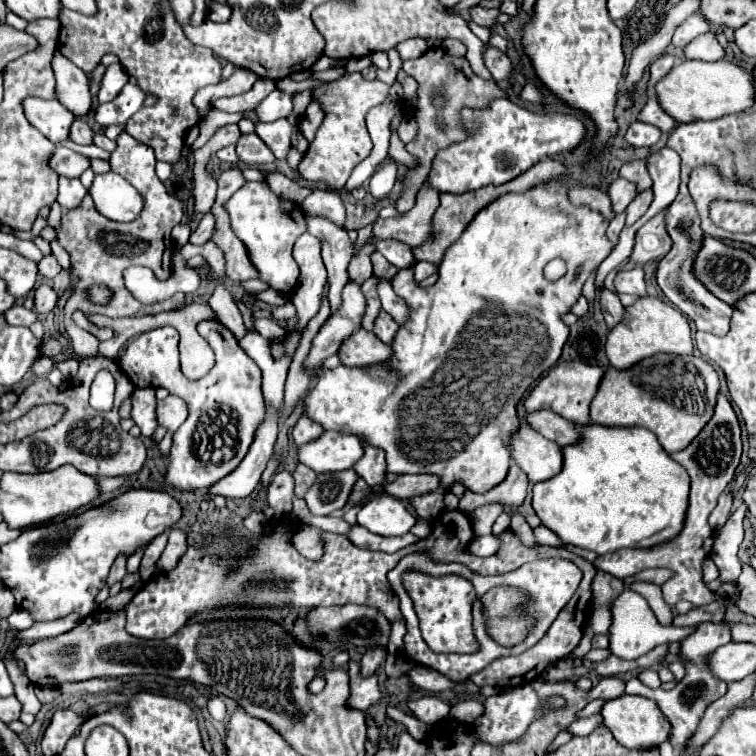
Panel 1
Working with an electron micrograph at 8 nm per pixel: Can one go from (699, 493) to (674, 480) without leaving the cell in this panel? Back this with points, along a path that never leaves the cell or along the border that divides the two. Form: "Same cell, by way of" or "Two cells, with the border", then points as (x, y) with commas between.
Two cells, with the border (672, 541), (684, 529), (691, 488), (688, 471), (679, 462), (676, 462), (672, 455)

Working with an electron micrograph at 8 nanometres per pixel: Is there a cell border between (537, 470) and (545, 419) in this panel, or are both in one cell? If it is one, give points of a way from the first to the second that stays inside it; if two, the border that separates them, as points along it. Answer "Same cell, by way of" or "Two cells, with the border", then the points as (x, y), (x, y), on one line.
Two cells, with the border (528, 424), (534, 430), (536, 430), (536, 432), (542, 434), (544, 438), (552, 440), (552, 442), (556, 442), (556, 444), (559, 444), (563, 447)

